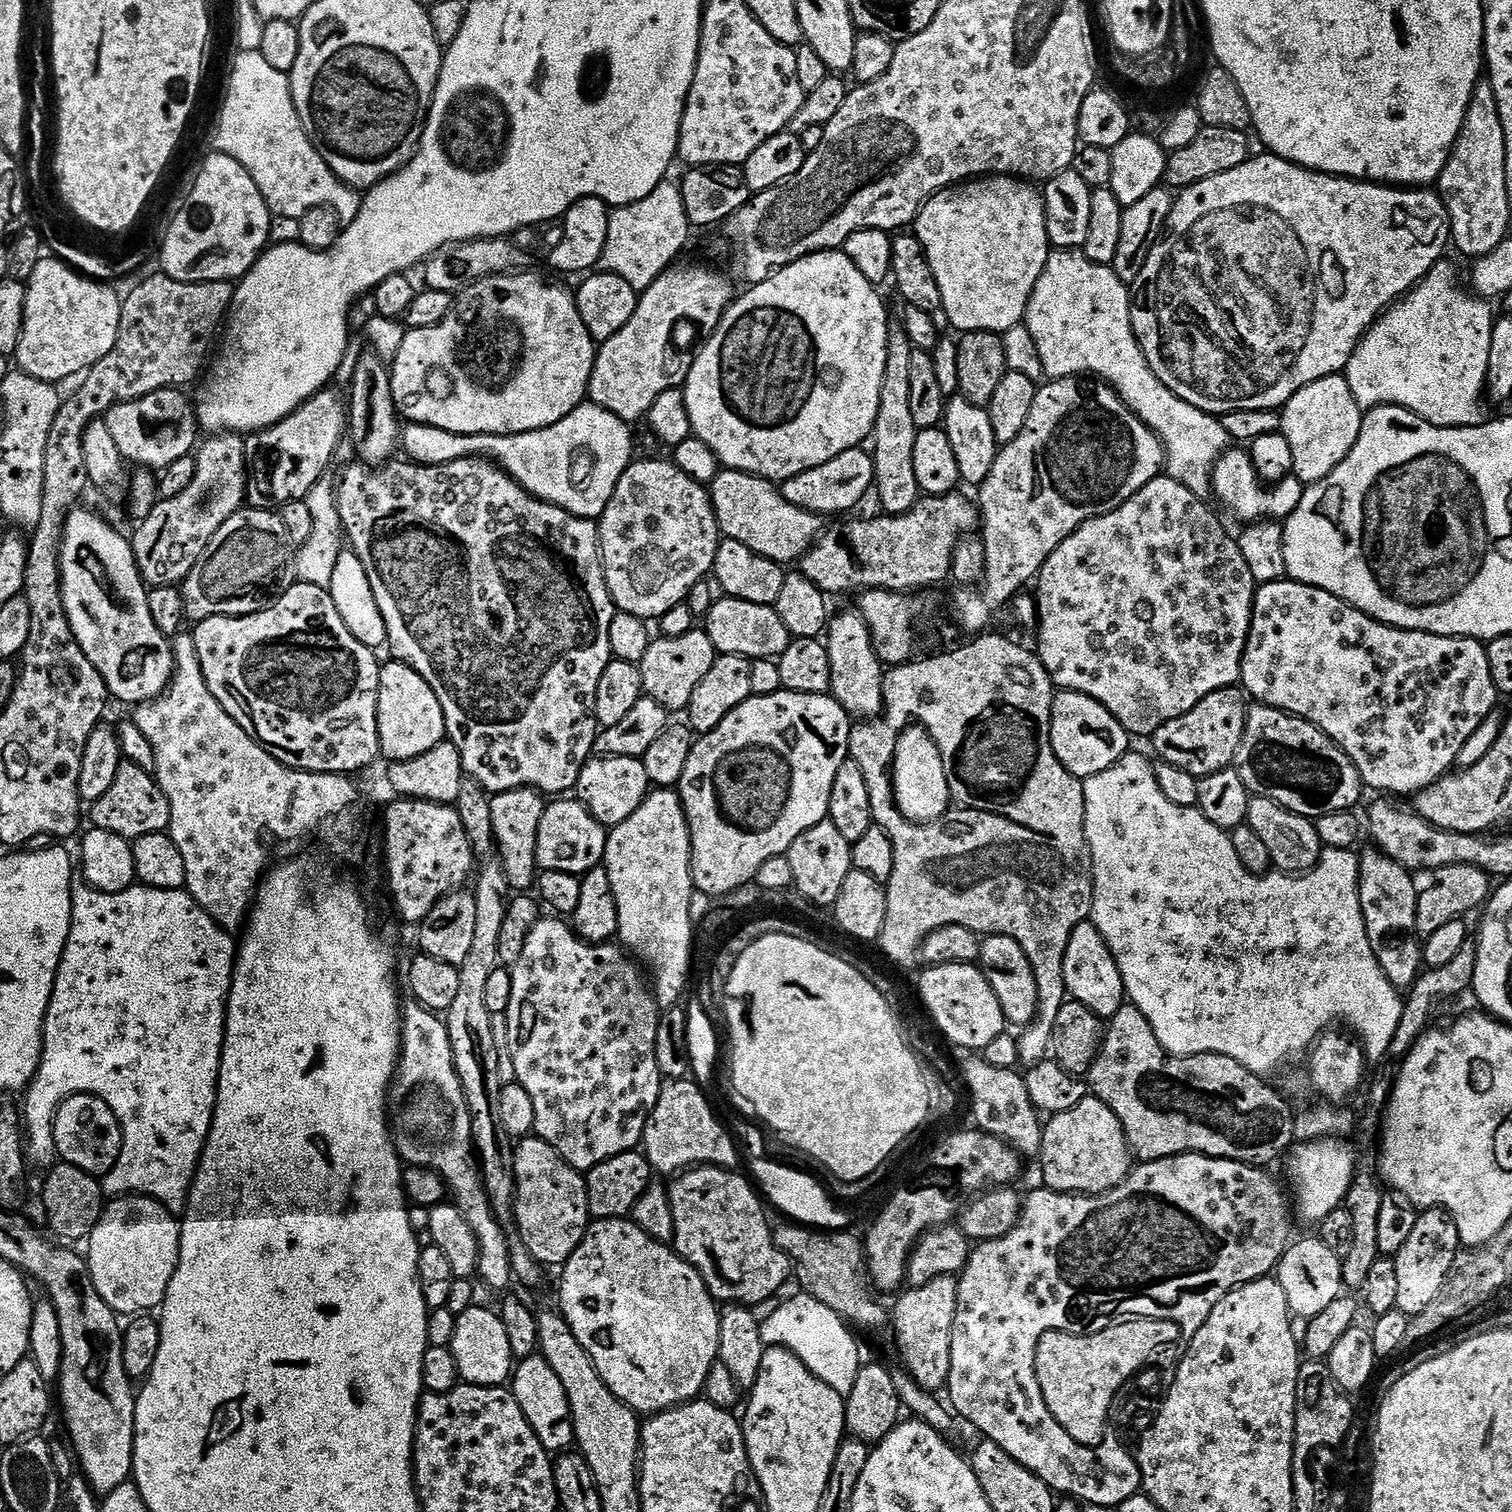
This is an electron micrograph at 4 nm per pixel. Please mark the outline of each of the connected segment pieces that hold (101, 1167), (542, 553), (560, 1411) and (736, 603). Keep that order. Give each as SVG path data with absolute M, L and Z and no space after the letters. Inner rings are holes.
M78 1094L64 1100L56 1111L52 1129L56 1155L63 1163L78 1166L78 1170L97 1178L103 1178L110 1170L114 1170L122 1154L124 1135L114 1110L106 1106L102 1098Z
M473 458L470 460L459 460L449 464L430 464L421 466L411 462L404 464L388 464L385 468L371 468L368 464L352 464L340 476L340 489L336 492L335 511L342 518L347 543L351 551L362 558L362 566L366 566L366 578L370 578L370 590L374 590L374 598L378 602L378 610L382 610L382 618L386 622L386 634L388 635L387 647L392 648L391 659L393 661L410 666L430 682L434 694L438 694L438 702L442 702L442 714L446 718L447 739L451 740L454 746L458 746L458 754L462 754L462 766L464 767L465 777L477 780L488 793L505 792L506 790L518 790L519 788L535 788L541 794L556 792L552 794L568 794L573 791L580 777L580 772L589 760L593 759L598 735L598 725L594 712L594 702L598 694L598 678L602 678L602 670L614 659L610 646L610 624L615 618L618 609L612 602L612 595L606 586L604 577L604 563L600 560L600 529L597 521L583 520L581 516L570 514L553 504L547 504L536 496L530 495L523 486L508 475L499 464L487 458Z
M537 1354L519 1361L510 1377L512 1397L522 1406L522 1414L526 1414L526 1422L538 1434L538 1442L550 1454L564 1454L575 1445L574 1422L570 1414L570 1402L566 1398L566 1389L558 1374L550 1367L543 1356ZM569 1447L569 1448L568 1448Z
M733 596L717 599L708 611L706 623L710 642L721 656L744 656L750 661L771 660L781 657L794 639L773 605L742 602L742 598Z

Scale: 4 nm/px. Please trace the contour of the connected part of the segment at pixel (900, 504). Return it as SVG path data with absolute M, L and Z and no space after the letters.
M889 347L888 361L886 362L886 374L882 378L882 398L878 406L878 418L872 427L871 443L876 443L870 448L870 455L876 467L876 482L874 496L880 499L880 504L889 516L905 516L915 508L916 503L922 498L918 477L914 475L914 442L916 441L917 428L914 426L914 418L910 411L910 366L912 365L911 347Z

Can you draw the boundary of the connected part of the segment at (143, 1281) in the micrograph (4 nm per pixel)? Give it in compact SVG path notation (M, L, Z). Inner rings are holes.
M122 1196L105 1207L94 1230L86 1237L86 1259L98 1294L102 1294L106 1306L110 1306L113 1312L121 1317L136 1318L151 1313L148 1312L151 1308L152 1311L159 1309L164 1303L180 1257L180 1226L181 1221L173 1213L148 1196Z

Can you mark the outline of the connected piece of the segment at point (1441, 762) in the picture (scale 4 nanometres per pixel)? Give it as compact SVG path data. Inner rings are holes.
M1283 578L1257 587L1256 601L1252 607L1252 625L1246 642L1240 678L1245 693L1253 701L1291 712L1292 715L1309 720L1311 724L1322 729L1352 759L1365 789L1373 788L1376 794L1391 794L1396 798L1415 797L1417 792L1426 790L1434 782L1449 775L1453 771L1462 746L1466 746L1466 741L1470 739L1470 734L1474 734L1474 730L1482 726L1485 718L1498 708L1496 704L1498 693L1494 686L1494 678L1490 678L1488 650L1481 641L1459 636L1435 636L1429 632L1407 632L1405 628L1391 628L1389 624L1358 611L1345 600L1339 600L1326 590L1309 584L1300 584L1291 578Z

